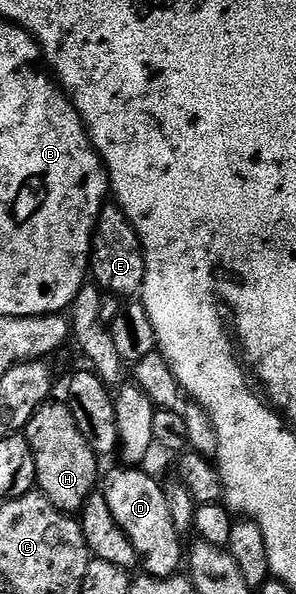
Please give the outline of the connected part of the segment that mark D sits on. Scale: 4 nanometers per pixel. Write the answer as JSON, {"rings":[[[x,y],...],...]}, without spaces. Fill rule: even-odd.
{"rings":[[[119,465],[119,470],[105,471],[100,482],[100,492],[116,516],[116,524],[124,528],[132,548],[136,548],[141,569],[151,578],[173,578],[184,566],[183,535],[176,532],[172,524],[172,512],[168,512],[168,500],[162,491],[163,483],[152,475],[145,474],[145,469]]]}

